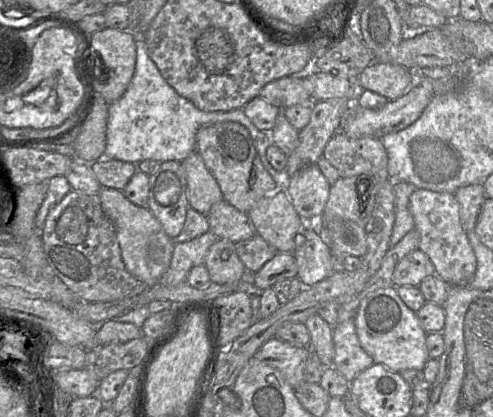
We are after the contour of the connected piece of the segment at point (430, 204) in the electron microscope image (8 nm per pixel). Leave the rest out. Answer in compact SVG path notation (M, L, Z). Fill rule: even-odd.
M416 189L409 206L419 234L419 250L431 259L435 274L450 286L469 286L476 273L477 259L461 224L455 193Z

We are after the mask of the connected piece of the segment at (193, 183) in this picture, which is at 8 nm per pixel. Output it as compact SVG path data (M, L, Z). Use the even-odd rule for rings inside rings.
M197 150L181 163L185 171L189 205L206 215L215 203L223 200L221 189Z

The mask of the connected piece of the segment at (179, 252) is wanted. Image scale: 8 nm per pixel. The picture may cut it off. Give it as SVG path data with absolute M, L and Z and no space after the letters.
M208 231L190 241L175 243L171 264L159 283L173 287L186 282L193 267L204 265L208 249L217 240L218 237Z

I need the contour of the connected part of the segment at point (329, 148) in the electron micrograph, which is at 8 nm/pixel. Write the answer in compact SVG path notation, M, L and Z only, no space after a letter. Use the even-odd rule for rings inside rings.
M338 131L327 143L322 157L338 170L340 177L348 178L370 175L379 182L390 180L388 172L388 154L379 138L353 138Z

